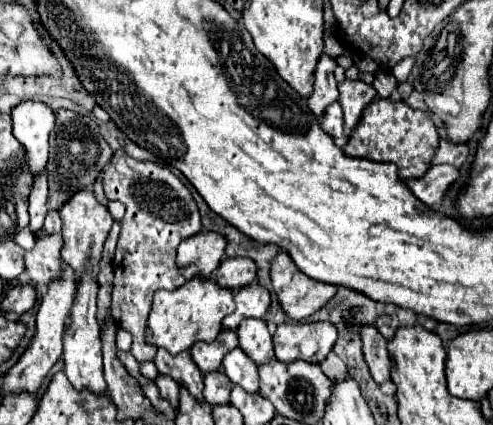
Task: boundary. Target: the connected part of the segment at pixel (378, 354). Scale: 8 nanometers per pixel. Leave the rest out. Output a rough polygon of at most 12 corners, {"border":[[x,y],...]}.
{"border":[[372,323],[360,325],[362,353],[378,385],[390,381],[386,339]]}

